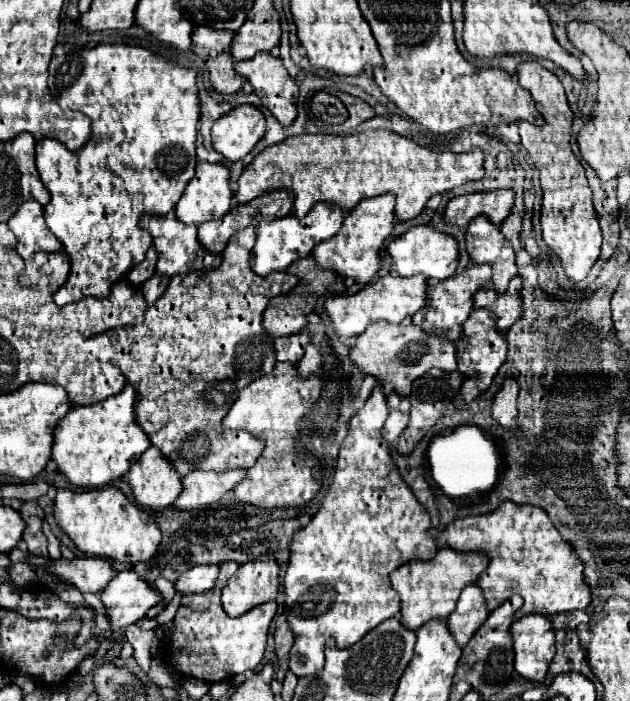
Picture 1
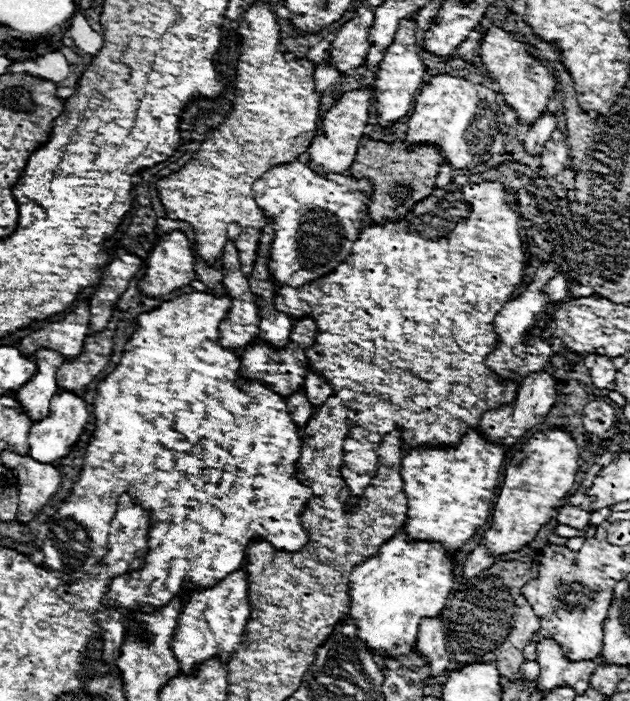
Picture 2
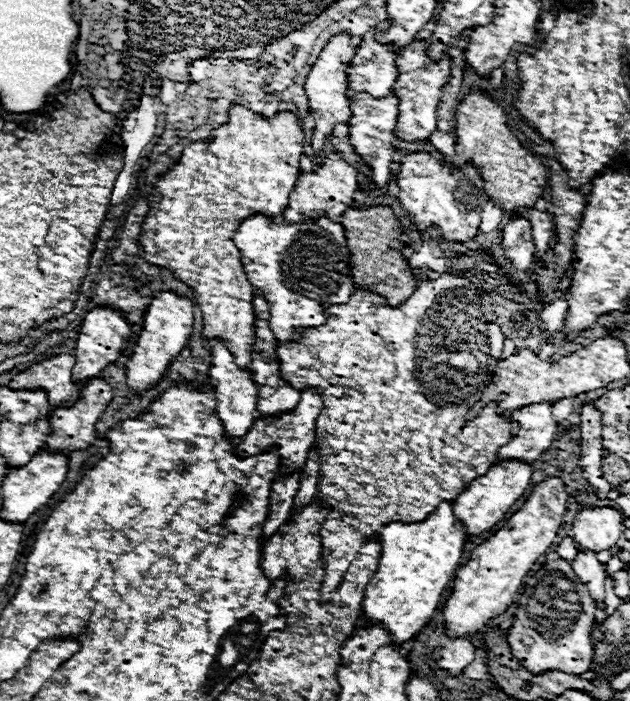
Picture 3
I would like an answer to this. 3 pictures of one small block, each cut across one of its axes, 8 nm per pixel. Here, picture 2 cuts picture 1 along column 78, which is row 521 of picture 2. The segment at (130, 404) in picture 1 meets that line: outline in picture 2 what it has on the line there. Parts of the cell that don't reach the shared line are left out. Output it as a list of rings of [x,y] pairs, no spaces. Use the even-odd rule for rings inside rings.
[[[470,430],[456,448],[420,448],[402,458],[402,480],[408,498],[404,530],[410,540],[440,542],[448,554],[456,554],[480,526],[486,524],[502,476],[504,450]]]

